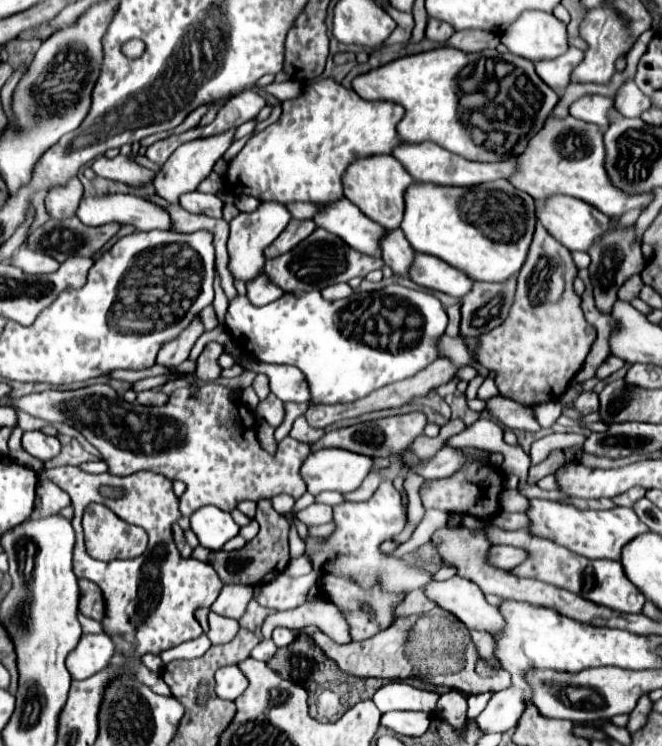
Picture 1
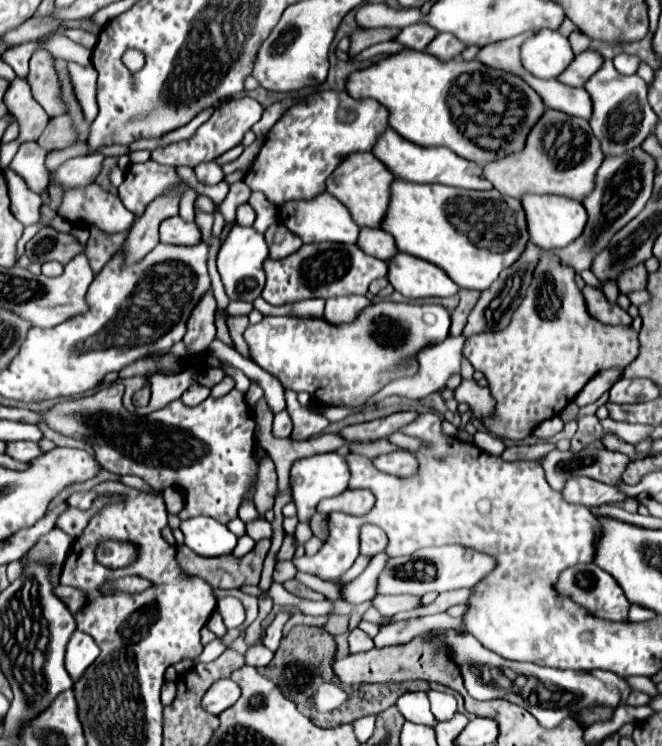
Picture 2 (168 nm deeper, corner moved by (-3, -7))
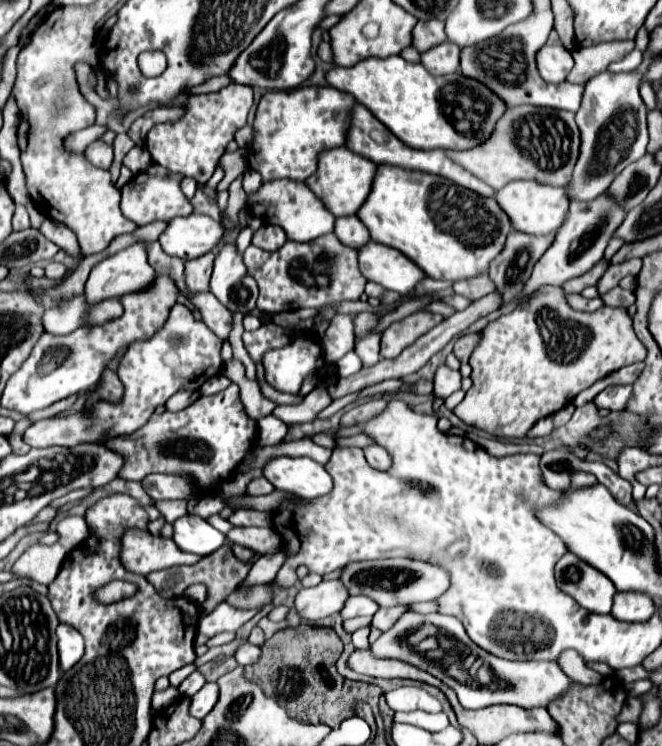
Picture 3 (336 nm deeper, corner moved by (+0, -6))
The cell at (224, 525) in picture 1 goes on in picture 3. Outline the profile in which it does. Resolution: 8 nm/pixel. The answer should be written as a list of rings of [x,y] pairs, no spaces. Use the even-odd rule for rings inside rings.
[[[197,515],[179,517],[173,523],[173,529],[175,529],[173,541],[177,543],[177,547],[181,551],[195,553],[199,557],[205,557],[217,551],[227,541],[227,537],[221,531],[217,531],[215,527],[211,527],[205,519]]]

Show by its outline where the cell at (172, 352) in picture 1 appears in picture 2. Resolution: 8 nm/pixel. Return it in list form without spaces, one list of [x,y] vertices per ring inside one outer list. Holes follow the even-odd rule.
[[[208,290],[196,308],[192,310],[192,316],[186,322],[186,334],[184,344],[192,352],[206,352],[210,342],[216,338],[216,326],[214,326],[214,314],[216,314],[216,300],[212,290]]]

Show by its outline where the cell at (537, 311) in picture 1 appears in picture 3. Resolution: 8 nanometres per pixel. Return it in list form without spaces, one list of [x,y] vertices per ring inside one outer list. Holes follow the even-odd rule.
[[[543,285],[507,315],[491,321],[471,353],[469,365],[473,369],[473,387],[453,413],[473,425],[501,439],[523,439],[527,431],[543,417],[549,417],[575,399],[579,391],[593,385],[597,379],[637,361],[645,359],[645,347],[633,331],[633,321],[625,309],[601,307],[595,313],[583,313],[569,307],[563,287]]]

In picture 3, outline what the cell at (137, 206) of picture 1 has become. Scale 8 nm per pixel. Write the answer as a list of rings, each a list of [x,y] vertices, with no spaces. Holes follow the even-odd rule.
[[[191,213],[187,217],[171,219],[167,229],[161,233],[159,243],[167,255],[189,261],[211,251],[221,237],[223,227],[219,221]]]

